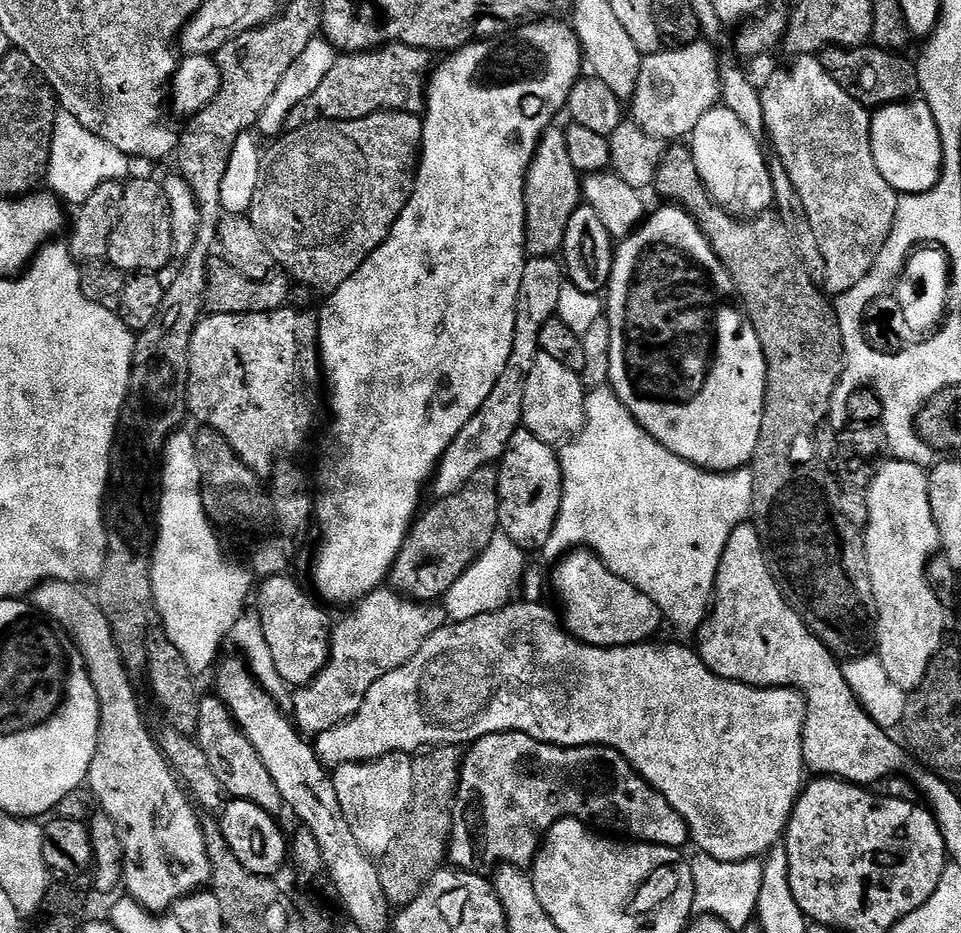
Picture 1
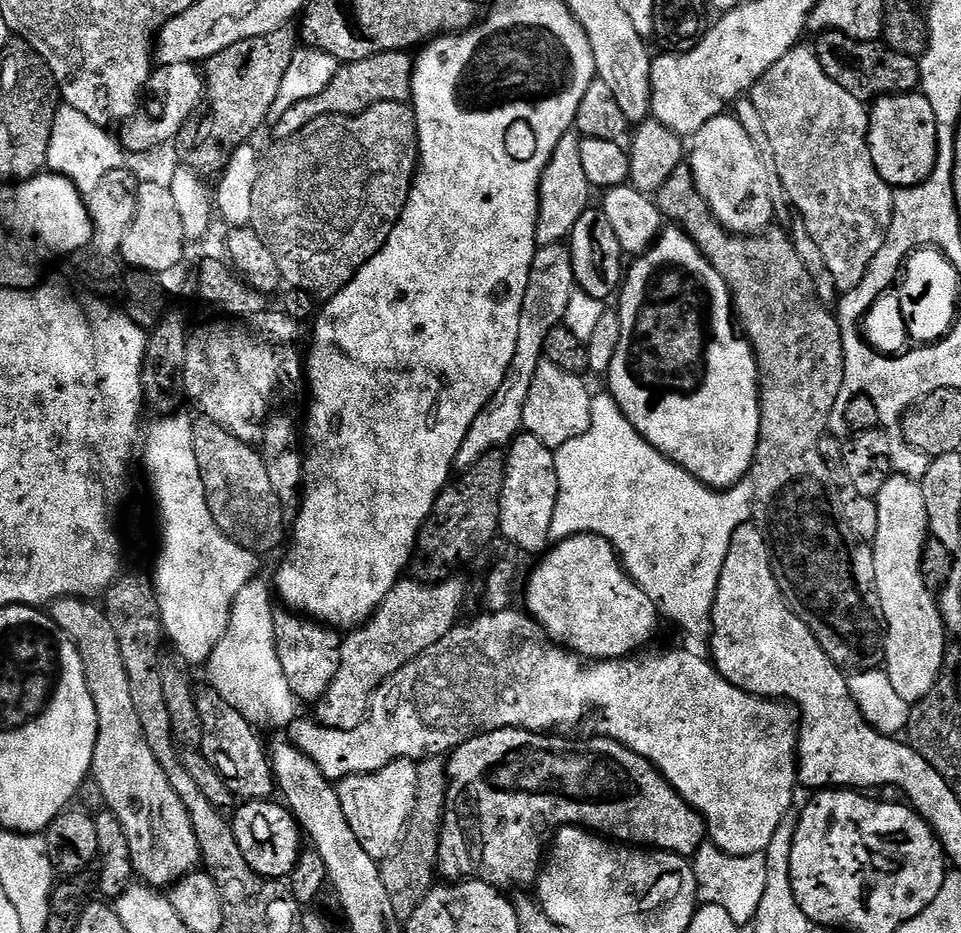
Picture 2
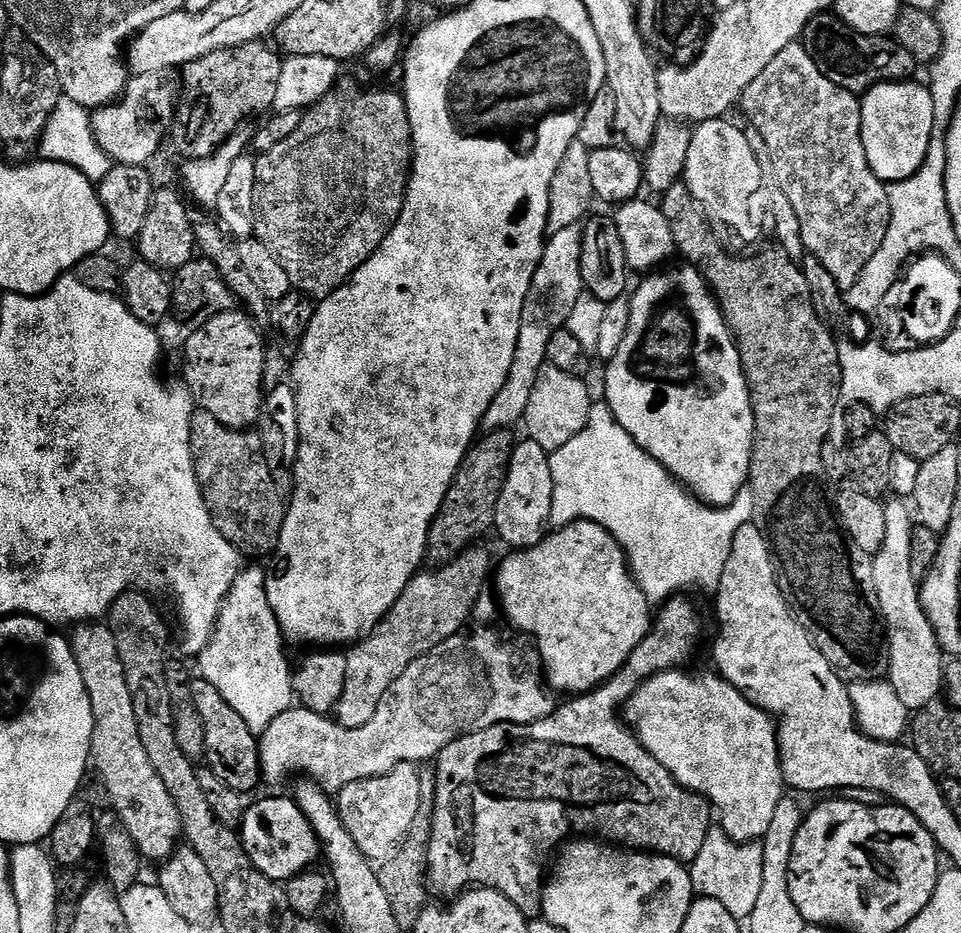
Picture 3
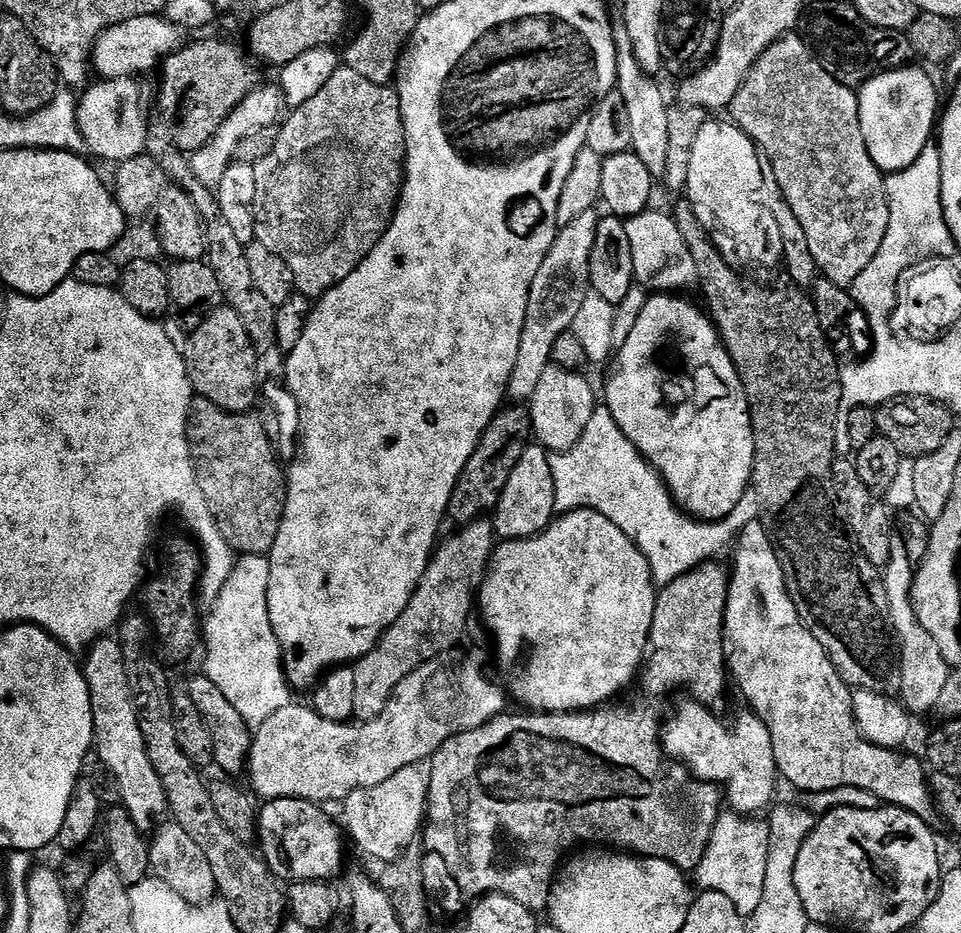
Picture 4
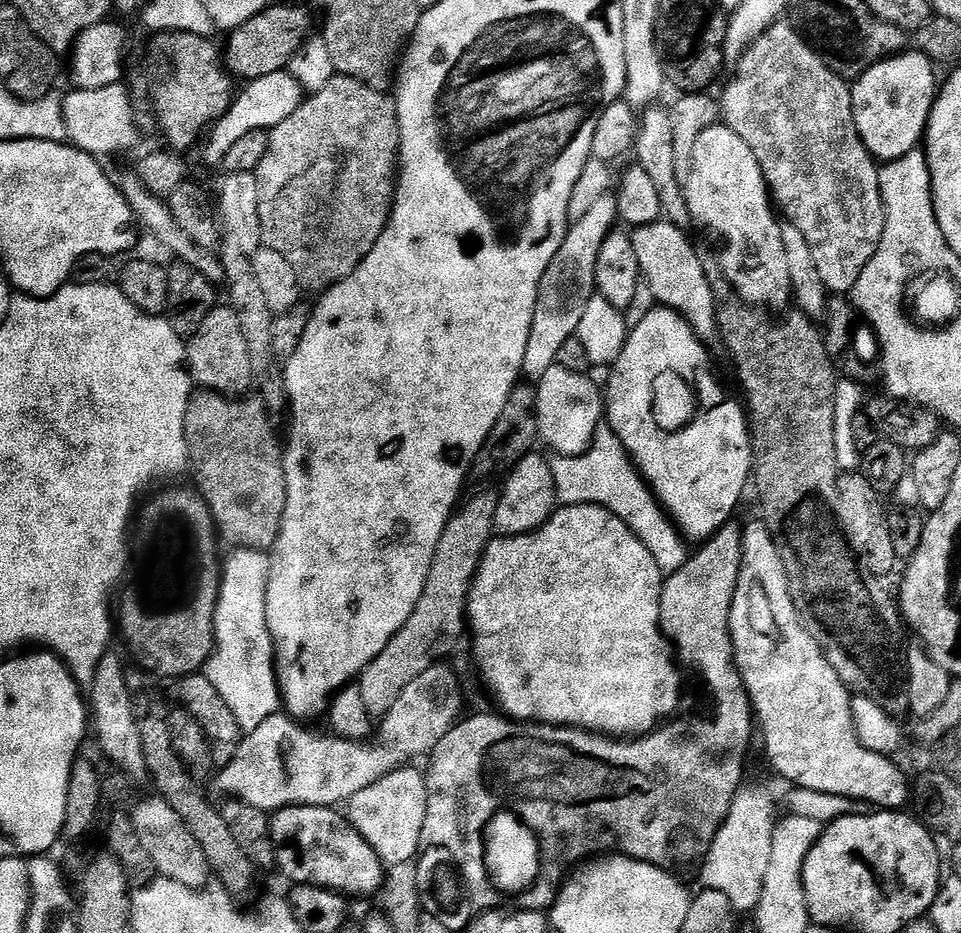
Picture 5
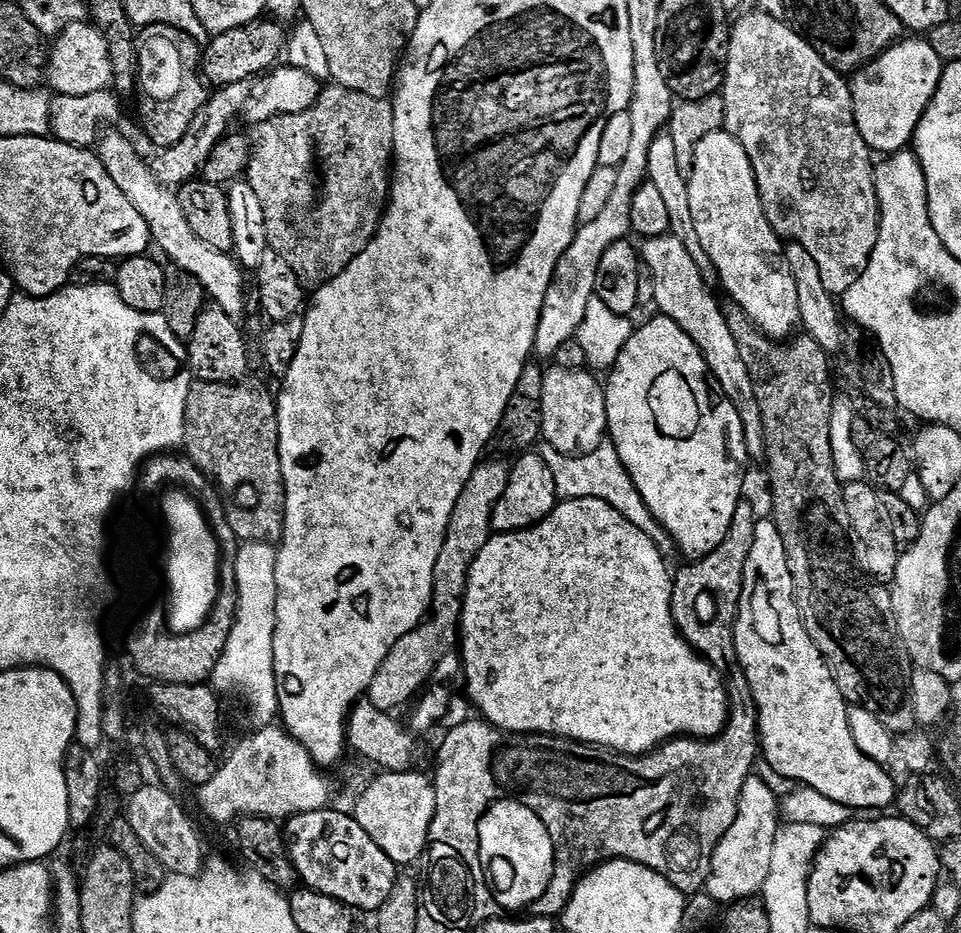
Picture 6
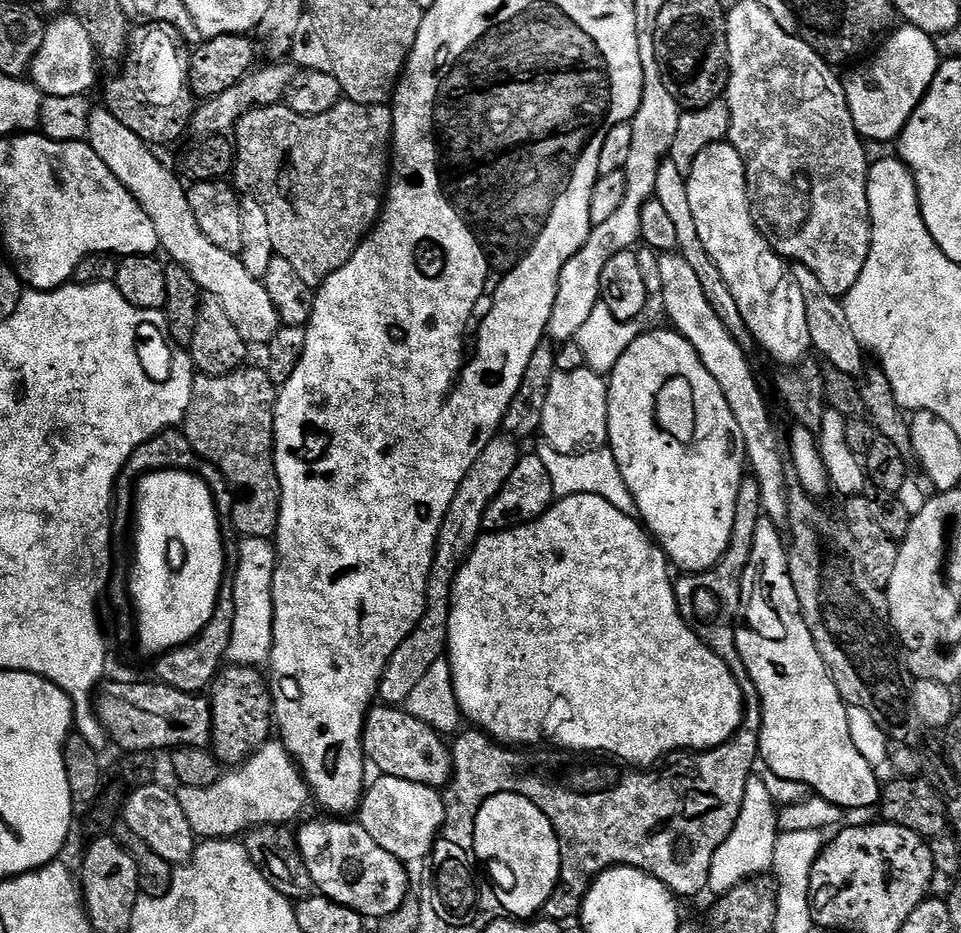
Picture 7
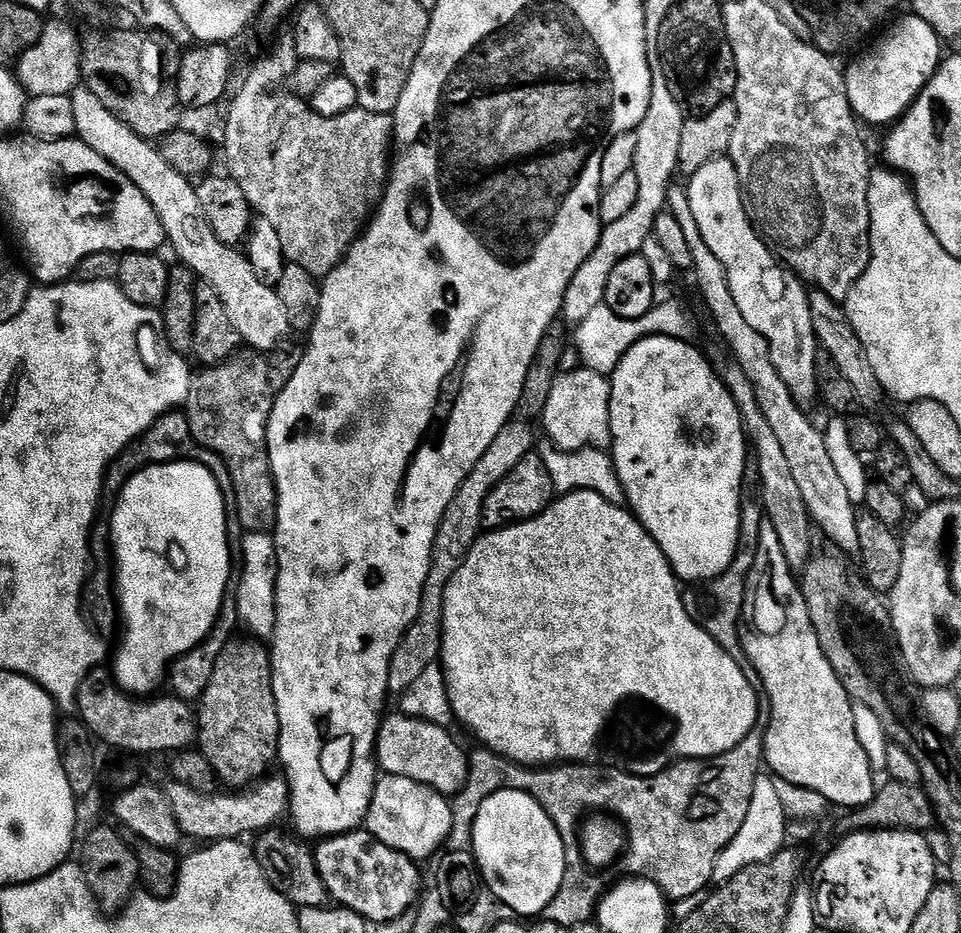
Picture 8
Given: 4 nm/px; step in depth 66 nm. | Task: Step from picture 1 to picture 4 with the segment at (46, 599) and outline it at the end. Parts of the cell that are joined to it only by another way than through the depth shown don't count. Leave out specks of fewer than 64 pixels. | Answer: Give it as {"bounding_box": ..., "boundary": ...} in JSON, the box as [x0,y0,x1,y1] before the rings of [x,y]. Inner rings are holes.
{"bounding_box":[82,638,168,833],"boundary":[[[101,638],[87,649],[86,655],[88,657],[82,660],[82,671],[90,690],[95,755],[100,755],[101,762],[116,779],[116,788],[120,791],[119,803],[128,811],[130,818],[134,818],[134,826],[138,826],[142,833],[151,833],[161,819],[159,816],[168,812],[168,803],[166,790],[162,790],[162,781],[154,771],[154,766],[150,766],[146,742],[142,742],[142,729],[138,726],[130,681],[126,678],[124,647],[119,639]]]}

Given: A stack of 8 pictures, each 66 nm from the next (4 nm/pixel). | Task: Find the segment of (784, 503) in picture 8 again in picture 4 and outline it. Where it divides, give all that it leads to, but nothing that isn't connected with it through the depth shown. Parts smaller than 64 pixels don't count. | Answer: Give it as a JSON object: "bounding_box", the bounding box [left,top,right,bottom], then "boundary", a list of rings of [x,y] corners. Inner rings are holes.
{"bounding_box":[624,210,698,294],"boundary":[[[649,210],[624,220],[626,239],[630,242],[630,258],[634,260],[635,283],[652,294],[680,294],[683,288],[695,289],[698,270],[690,259],[690,250],[678,231],[676,221],[667,211]]]}

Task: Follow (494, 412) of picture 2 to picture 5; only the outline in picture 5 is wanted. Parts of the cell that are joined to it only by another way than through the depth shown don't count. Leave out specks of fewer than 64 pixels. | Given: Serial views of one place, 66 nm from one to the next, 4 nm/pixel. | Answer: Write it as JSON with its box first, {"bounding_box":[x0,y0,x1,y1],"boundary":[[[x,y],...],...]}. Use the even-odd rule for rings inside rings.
{"bounding_box":[523,195,618,382],"boundary":[[[615,195],[603,196],[586,215],[571,221],[558,254],[554,254],[554,262],[546,266],[546,274],[542,274],[538,298],[534,302],[530,342],[526,342],[523,375],[532,379],[529,381],[539,382],[542,374],[556,364],[558,350],[565,344],[566,338],[576,335],[578,322],[582,322],[582,314],[586,311],[586,302],[590,302],[596,292],[598,250],[602,250],[602,242],[606,242],[606,238],[617,227],[618,217]]]}

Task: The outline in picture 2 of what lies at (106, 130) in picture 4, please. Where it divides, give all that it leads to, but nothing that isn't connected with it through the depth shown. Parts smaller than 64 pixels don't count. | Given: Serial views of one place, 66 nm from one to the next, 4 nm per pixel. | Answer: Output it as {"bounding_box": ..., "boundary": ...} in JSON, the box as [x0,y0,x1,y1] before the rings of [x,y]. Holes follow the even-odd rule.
{"bounding_box":[118,62,206,154],"boundary":[[[186,62],[160,64],[152,73],[147,91],[150,95],[146,103],[118,132],[118,139],[128,154],[152,152],[159,144],[171,145],[184,129],[184,124],[197,115],[198,109],[205,103],[206,81],[197,65]]]}

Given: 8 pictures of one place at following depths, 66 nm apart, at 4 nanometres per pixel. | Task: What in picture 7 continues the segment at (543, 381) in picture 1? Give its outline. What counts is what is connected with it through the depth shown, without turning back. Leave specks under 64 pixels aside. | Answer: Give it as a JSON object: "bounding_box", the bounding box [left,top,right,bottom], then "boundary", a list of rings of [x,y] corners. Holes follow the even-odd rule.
{"bounding_box":[540,366,608,454],"boundary":[[[585,366],[582,370],[556,372],[550,382],[550,394],[546,394],[546,410],[542,410],[540,423],[543,443],[554,446],[558,454],[586,454],[605,447],[608,442],[608,381],[599,372]]]}

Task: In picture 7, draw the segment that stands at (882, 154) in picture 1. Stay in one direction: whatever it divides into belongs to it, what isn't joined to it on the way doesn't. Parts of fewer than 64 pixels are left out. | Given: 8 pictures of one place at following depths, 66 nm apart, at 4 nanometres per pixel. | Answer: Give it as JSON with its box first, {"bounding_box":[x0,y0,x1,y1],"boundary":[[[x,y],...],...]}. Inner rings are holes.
{"bounding_box":[843,26,942,144],"boundary":[[[900,26],[879,45],[875,55],[868,59],[863,61],[865,64],[861,68],[856,68],[849,76],[843,77],[844,93],[850,114],[854,118],[854,126],[861,138],[884,144],[887,140],[895,141],[900,137],[906,122],[910,122],[914,110],[934,82],[942,58],[933,37],[917,28]]]}

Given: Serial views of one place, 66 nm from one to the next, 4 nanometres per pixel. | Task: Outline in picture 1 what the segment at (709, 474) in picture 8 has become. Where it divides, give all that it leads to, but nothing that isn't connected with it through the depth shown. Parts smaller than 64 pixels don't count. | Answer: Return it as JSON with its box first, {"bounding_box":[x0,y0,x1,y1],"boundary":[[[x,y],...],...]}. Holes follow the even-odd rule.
{"bounding_box":[606,206,768,472],"boundary":[[[660,206],[656,213],[649,215],[636,231],[623,237],[615,245],[612,258],[612,273],[606,289],[606,315],[610,322],[610,387],[618,399],[630,410],[630,414],[670,454],[678,454],[686,462],[696,468],[704,468],[708,472],[734,472],[738,468],[747,468],[754,458],[754,450],[758,446],[758,438],[762,434],[762,414],[764,399],[768,385],[766,358],[762,350],[762,342],[758,342],[758,334],[754,334],[754,326],[738,307],[734,299],[734,289],[730,274],[718,258],[718,254],[710,246],[706,234],[694,222],[690,213],[675,206]]]}

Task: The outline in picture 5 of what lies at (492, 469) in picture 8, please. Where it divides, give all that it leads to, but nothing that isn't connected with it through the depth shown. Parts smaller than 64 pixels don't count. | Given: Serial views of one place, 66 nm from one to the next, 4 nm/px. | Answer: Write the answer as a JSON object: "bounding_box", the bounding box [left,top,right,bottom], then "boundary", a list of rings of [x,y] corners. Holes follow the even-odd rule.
{"bounding_box":[358,491,500,718],"boundary":[[[499,491],[476,492],[472,497],[465,499],[453,512],[448,520],[446,530],[442,530],[442,538],[438,542],[438,550],[434,554],[434,562],[430,566],[430,574],[426,578],[426,586],[422,590],[422,598],[418,598],[418,606],[414,606],[414,614],[410,614],[410,622],[390,638],[390,646],[366,666],[366,670],[358,678],[362,690],[362,702],[373,718],[382,718],[398,702],[398,694],[418,678],[418,674],[426,674],[434,665],[441,663],[445,658],[451,657],[458,648],[460,639],[466,636],[466,617],[468,614],[468,595],[472,593],[472,580],[476,577],[478,566],[484,557],[484,551],[494,538],[494,510],[498,510],[500,501]]]}

